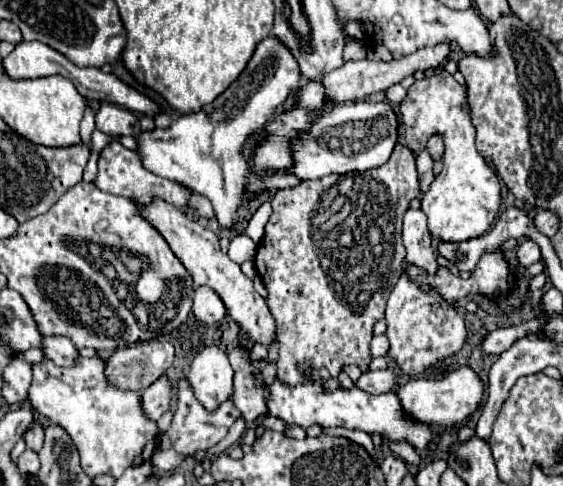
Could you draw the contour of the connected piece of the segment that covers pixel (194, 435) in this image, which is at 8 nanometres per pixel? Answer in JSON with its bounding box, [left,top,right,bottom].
[167,378,241,456]

